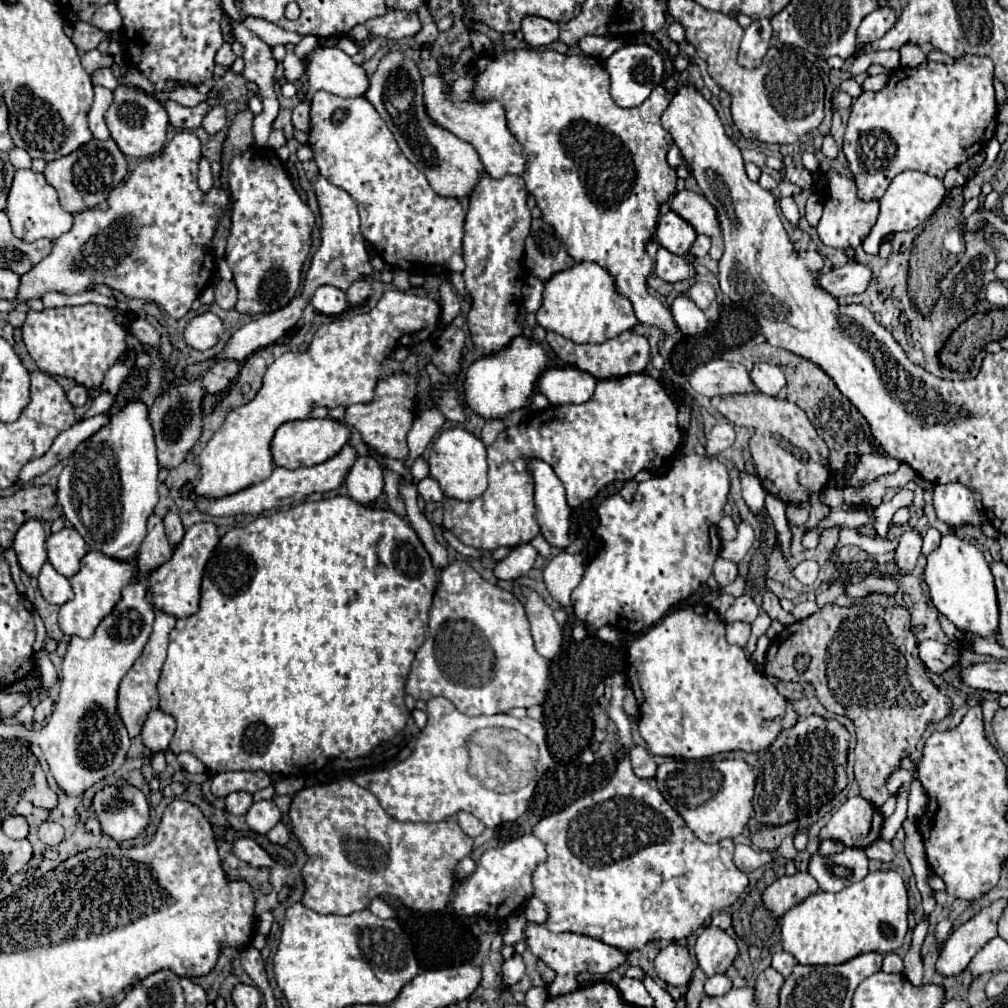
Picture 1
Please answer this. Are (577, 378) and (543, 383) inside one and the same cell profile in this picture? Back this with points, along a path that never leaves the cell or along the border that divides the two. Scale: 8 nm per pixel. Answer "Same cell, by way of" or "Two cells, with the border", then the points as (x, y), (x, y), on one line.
Same cell, by way of (560, 378)

